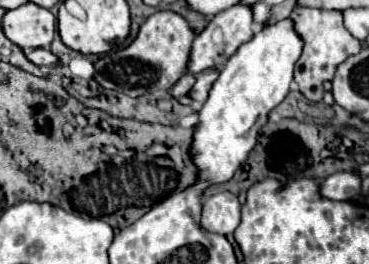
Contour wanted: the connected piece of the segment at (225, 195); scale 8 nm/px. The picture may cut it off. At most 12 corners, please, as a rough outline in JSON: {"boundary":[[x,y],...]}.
{"boundary":[[232,192],[202,200],[200,226],[232,234],[240,224],[240,202]]}

